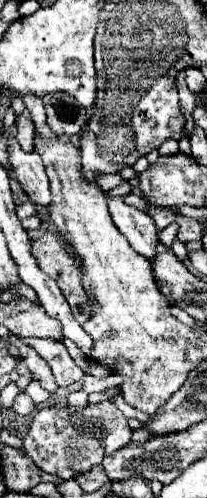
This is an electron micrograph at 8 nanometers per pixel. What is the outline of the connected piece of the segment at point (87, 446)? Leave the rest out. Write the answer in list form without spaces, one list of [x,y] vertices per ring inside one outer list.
[[[54,401],[54,405],[36,411],[24,447],[42,471],[58,475],[60,479],[76,479],[76,475],[84,475],[84,471],[100,465],[104,457],[124,447],[130,439],[132,429],[112,401],[86,405],[84,409],[72,407],[66,401]]]

